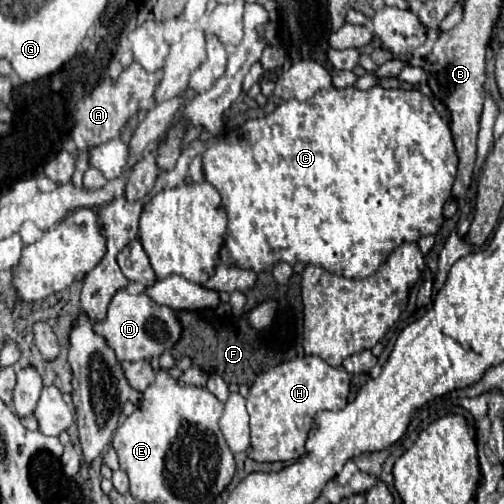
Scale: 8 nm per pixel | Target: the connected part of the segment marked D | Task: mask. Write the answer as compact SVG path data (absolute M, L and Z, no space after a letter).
M120 289L108 305L106 319L94 323L94 333L106 339L108 347L114 349L118 361L150 361L152 357L160 357L164 349L174 347L174 343L180 339L182 327L170 307L152 303L152 299L148 299L144 293L132 295L126 289Z

